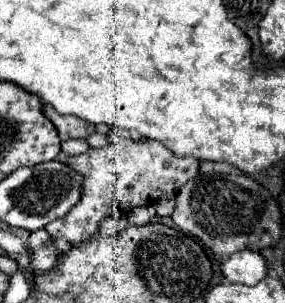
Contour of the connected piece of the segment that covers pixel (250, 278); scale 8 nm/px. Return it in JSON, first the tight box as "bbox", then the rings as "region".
{"bbox":[222,250,268,286],"region":[[[242,250],[222,262],[222,272],[228,282],[254,286],[268,276],[268,262],[260,252]]]}

